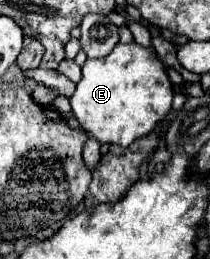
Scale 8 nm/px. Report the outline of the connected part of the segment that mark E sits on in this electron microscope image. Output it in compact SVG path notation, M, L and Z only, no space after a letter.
M118 44L110 56L102 60L86 60L82 66L82 78L76 84L76 92L70 96L72 114L78 120L80 128L96 138L100 144L116 144L122 148L128 148L136 138L146 136L158 120L166 116L166 112L172 106L172 82L166 76L166 66L158 60L154 50L132 44Z

